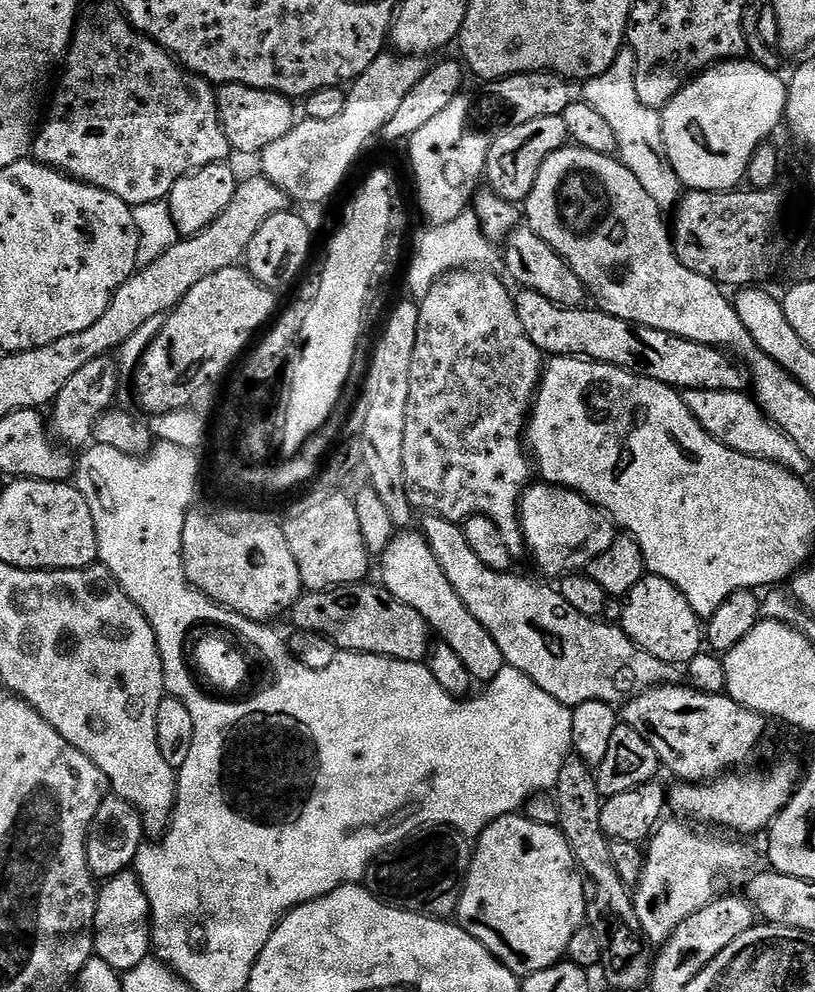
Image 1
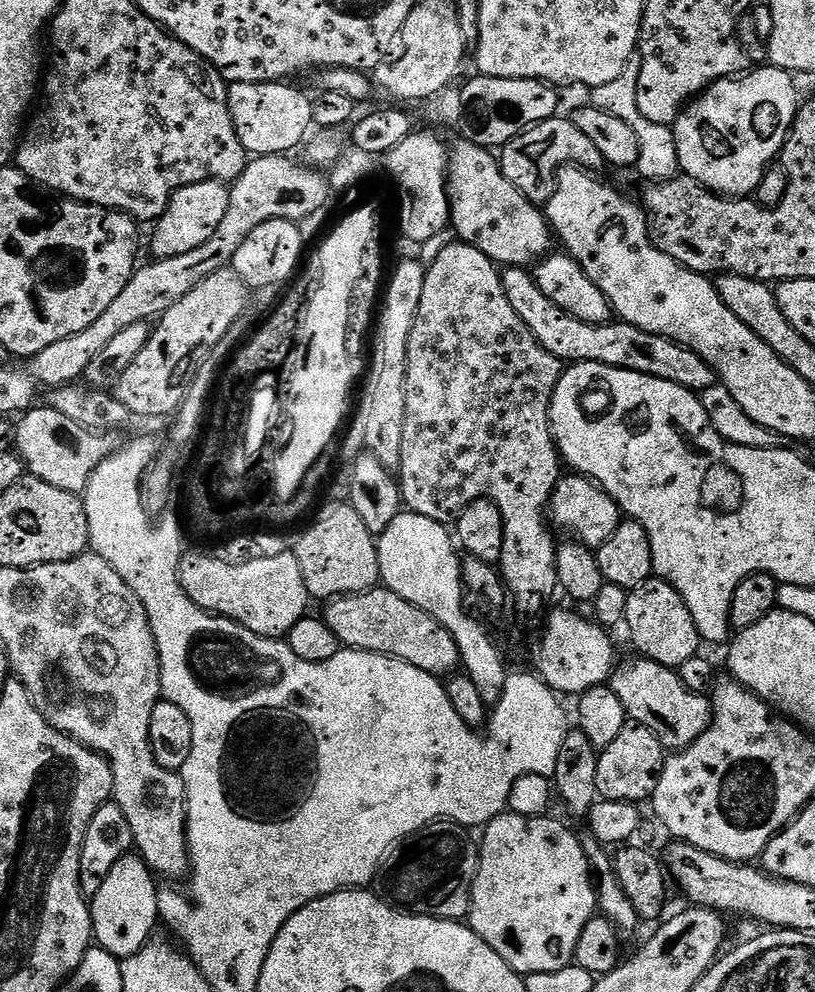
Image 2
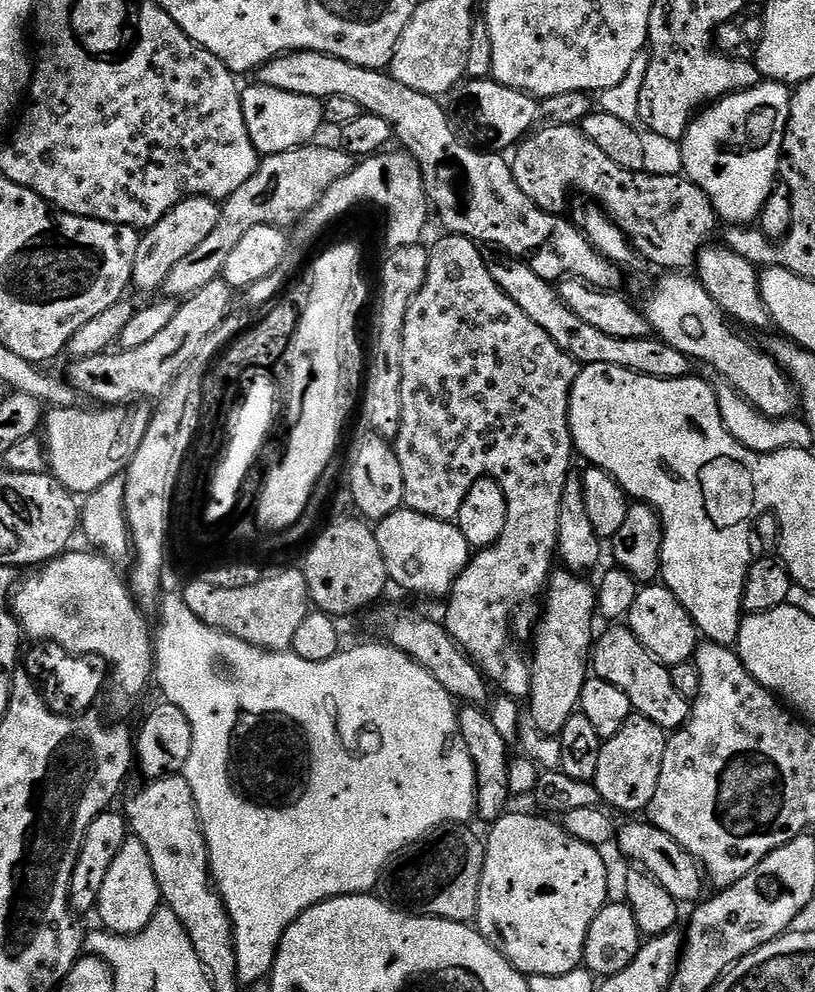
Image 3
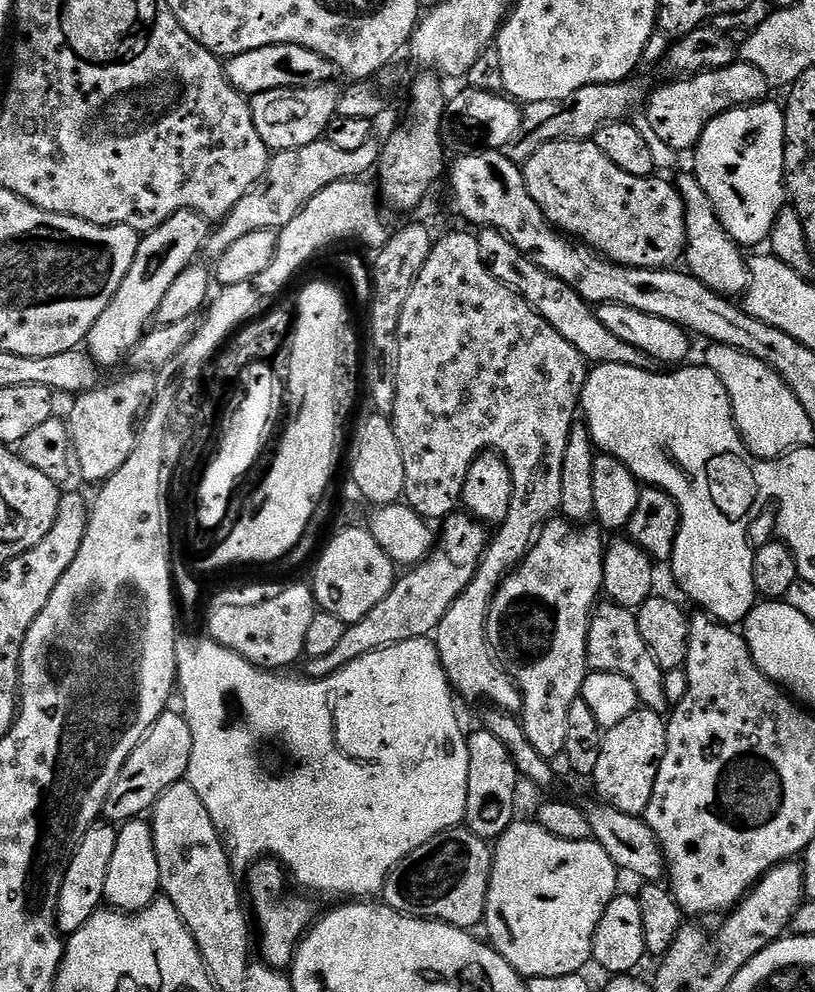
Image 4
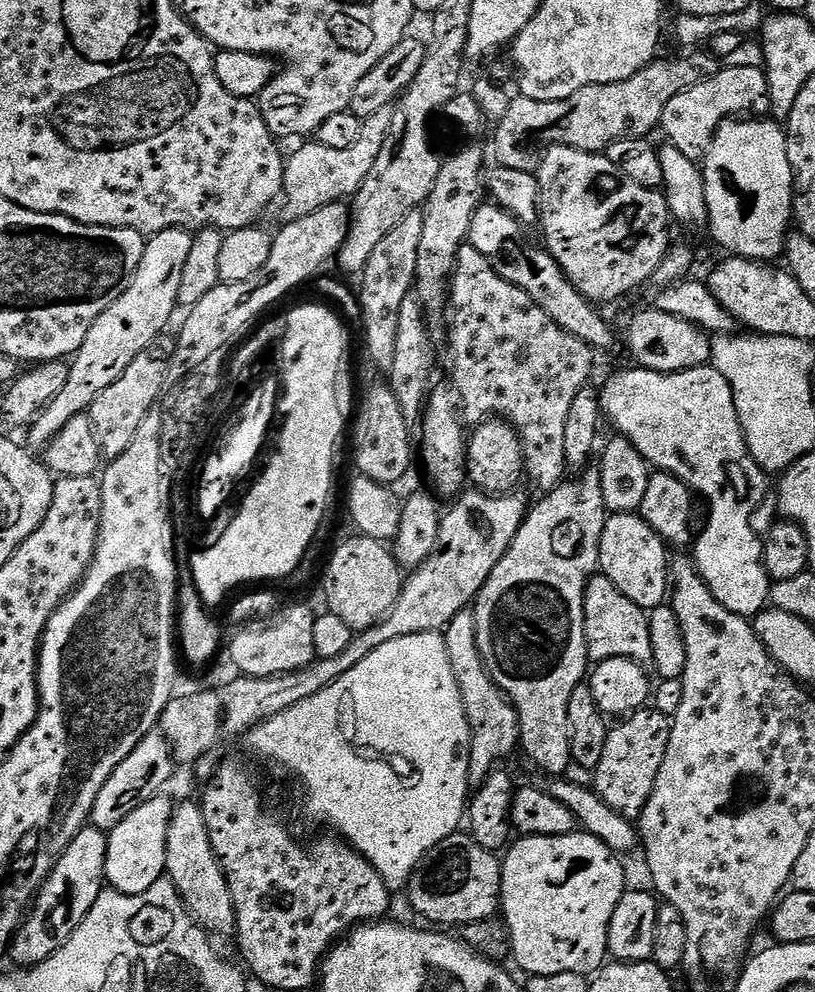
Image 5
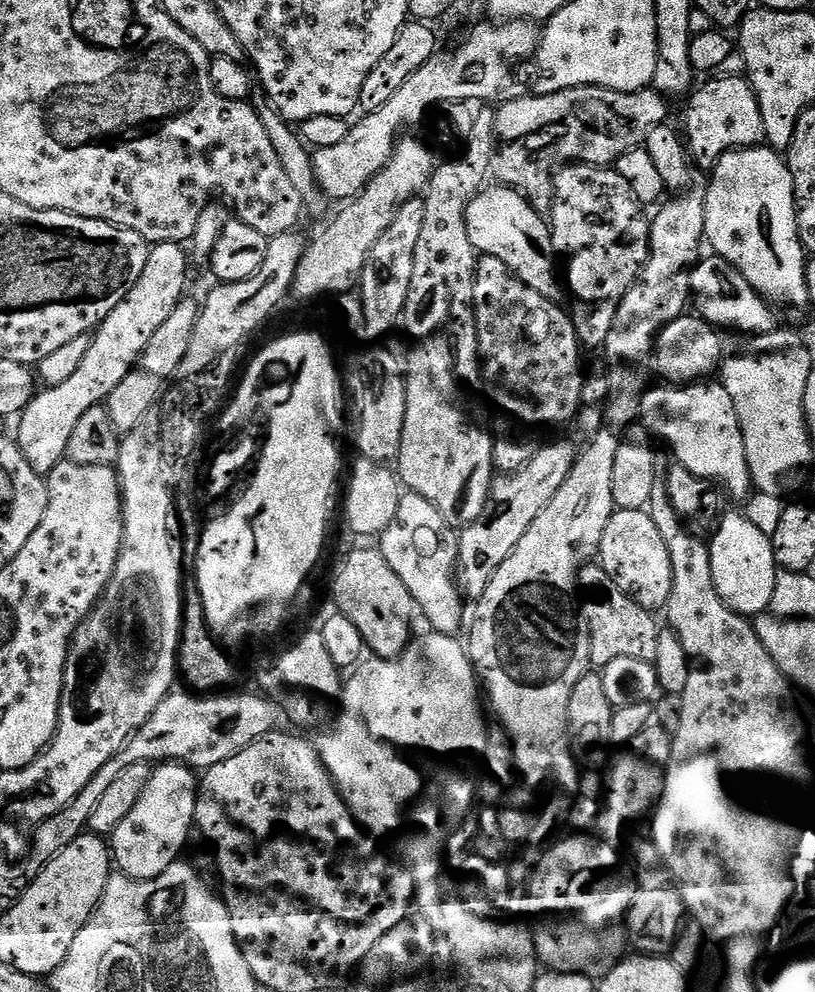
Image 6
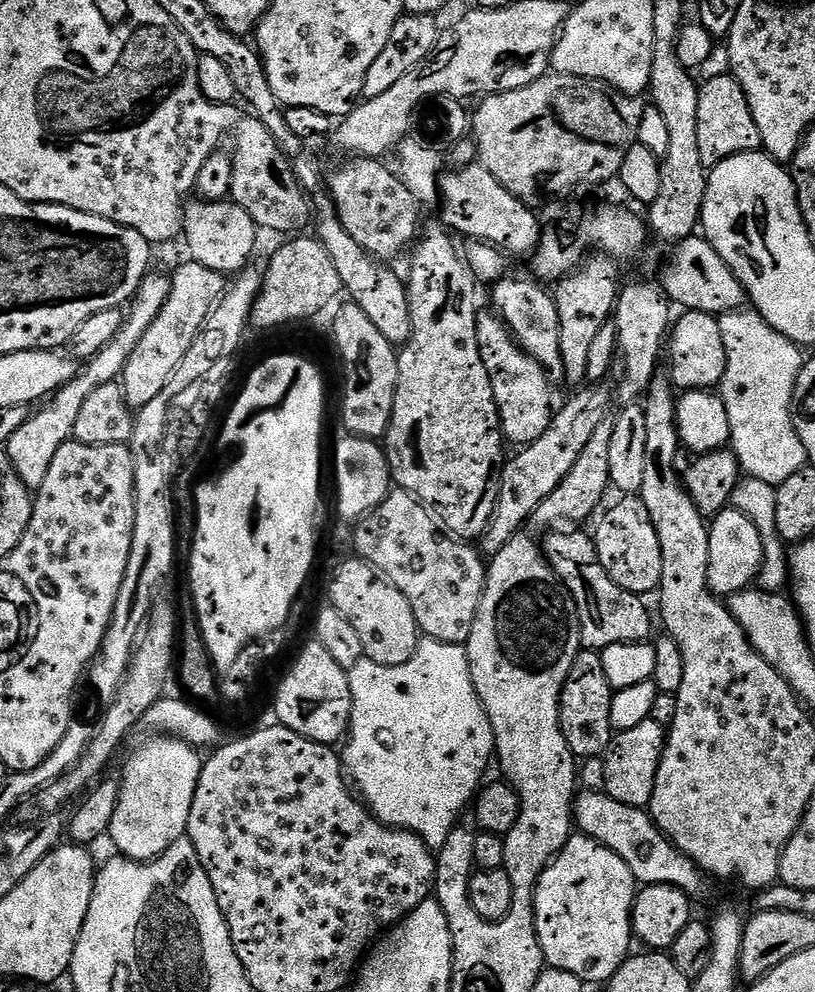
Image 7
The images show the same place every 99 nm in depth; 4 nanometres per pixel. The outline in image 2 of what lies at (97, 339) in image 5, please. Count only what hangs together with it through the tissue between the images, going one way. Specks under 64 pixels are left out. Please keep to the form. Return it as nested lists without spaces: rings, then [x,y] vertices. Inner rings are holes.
[[[207,180],[178,190],[170,198],[160,219],[155,221],[151,255],[155,259],[165,260],[174,258],[178,254],[190,254],[190,250],[198,250],[198,246],[214,238],[214,230],[222,226],[222,218],[226,218],[226,210],[230,210],[230,188],[227,183]]]

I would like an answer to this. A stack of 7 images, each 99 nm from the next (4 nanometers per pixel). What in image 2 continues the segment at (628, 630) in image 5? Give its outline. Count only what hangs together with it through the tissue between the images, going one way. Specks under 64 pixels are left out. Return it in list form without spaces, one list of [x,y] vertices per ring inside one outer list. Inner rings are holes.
[[[632,654],[629,660],[621,659],[617,663],[616,671],[612,674],[610,686],[614,690],[614,694],[618,694],[618,702],[622,702],[622,706],[627,710],[629,721],[650,729],[666,750],[689,748],[712,724],[714,715],[712,701],[707,695],[690,691],[680,677],[679,671],[662,666],[653,660],[648,660],[642,655]]]

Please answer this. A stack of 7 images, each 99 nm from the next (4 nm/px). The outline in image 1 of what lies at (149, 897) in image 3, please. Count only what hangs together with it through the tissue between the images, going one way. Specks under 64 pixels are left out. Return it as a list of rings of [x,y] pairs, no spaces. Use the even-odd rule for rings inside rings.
[[[129,870],[118,874],[113,880],[107,881],[99,889],[96,898],[96,943],[95,955],[102,962],[106,962],[112,969],[121,974],[134,970],[144,960],[149,959],[152,948],[152,915],[150,902],[146,898],[146,890],[142,890],[142,882],[135,871]]]

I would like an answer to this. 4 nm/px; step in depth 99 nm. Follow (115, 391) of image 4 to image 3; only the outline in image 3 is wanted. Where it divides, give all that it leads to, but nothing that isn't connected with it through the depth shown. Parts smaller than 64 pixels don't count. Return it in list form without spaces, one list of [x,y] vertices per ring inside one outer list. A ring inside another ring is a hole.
[[[129,402],[123,406],[96,406],[96,409],[80,408],[81,406],[52,408],[49,416],[47,413],[42,420],[42,436],[46,441],[51,475],[55,476],[63,488],[80,498],[86,498],[94,490],[106,486],[106,482],[117,479],[125,471],[125,462],[131,460],[136,453],[144,432],[148,429],[146,412],[144,416],[140,406],[139,403]]]

